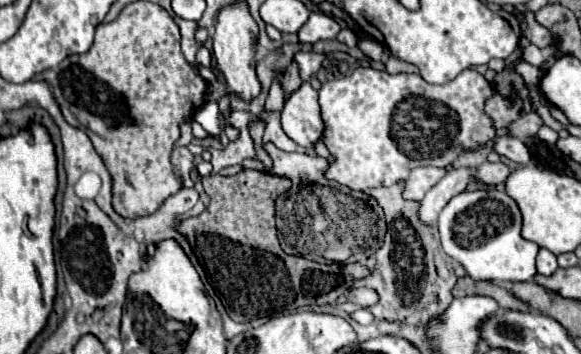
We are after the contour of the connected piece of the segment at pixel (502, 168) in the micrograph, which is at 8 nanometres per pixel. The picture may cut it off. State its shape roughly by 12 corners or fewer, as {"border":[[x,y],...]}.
{"border":[[481,163],[473,179],[483,185],[499,185],[509,177],[503,163]]}

